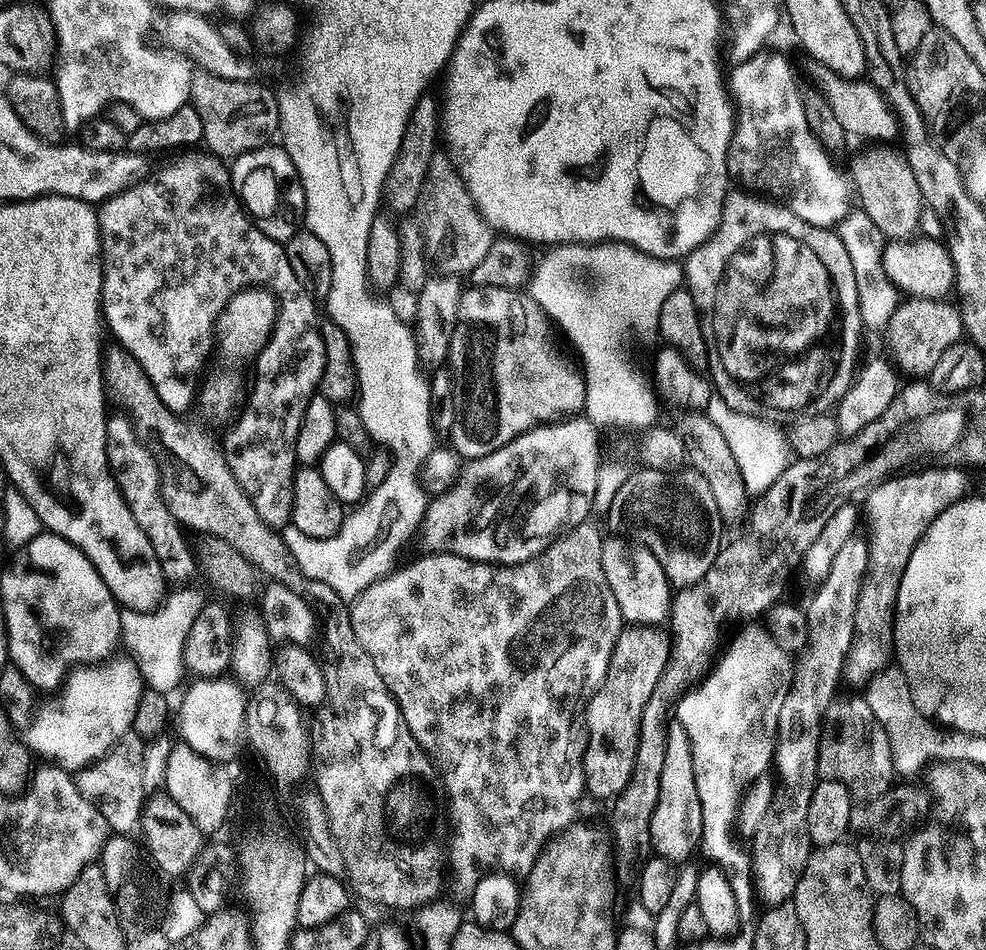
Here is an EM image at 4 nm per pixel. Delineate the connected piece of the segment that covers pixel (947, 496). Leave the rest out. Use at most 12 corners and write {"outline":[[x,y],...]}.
{"outline":[[960,468],[883,480],[866,497],[870,558],[842,673],[889,663],[906,562],[938,513],[965,499]]}

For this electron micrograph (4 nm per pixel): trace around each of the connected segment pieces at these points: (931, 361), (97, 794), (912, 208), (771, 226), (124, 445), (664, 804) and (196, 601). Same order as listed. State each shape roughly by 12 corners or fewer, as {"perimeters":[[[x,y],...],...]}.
{"perimeters":[[[905,299],[886,329],[895,365],[924,378],[965,335],[947,299]],[[129,730],[75,773],[116,834],[144,814],[145,737]],[[882,146],[850,168],[885,241],[908,242],[926,209],[914,170]],[[732,190],[688,253],[706,372],[791,426],[852,387],[839,231]],[[109,415],[106,454],[165,581],[196,556],[160,489],[160,461],[127,415]],[[669,739],[652,852],[688,862],[702,844],[692,744]],[[182,586],[146,611],[121,609],[120,636],[141,681],[174,686],[202,606]]]}

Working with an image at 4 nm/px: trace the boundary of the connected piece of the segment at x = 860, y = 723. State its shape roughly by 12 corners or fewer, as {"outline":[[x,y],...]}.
{"outline":[[863,695],[820,722],[816,775],[856,798],[892,787],[890,741]]}

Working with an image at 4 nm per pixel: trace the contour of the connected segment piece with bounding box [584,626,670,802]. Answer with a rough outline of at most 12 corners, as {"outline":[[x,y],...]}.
{"outline":[[621,631],[584,707],[584,787],[611,801],[630,782],[642,710],[669,637]]}

